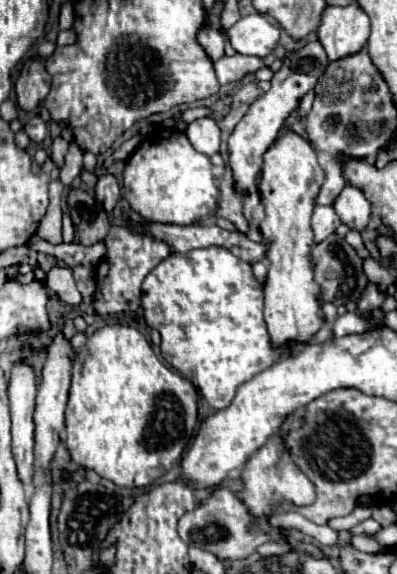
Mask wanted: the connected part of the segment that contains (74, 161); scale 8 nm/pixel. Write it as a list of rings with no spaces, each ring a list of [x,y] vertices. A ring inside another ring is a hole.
[[[72,141],[68,155],[66,155],[66,161],[62,165],[62,171],[60,171],[60,179],[64,181],[66,187],[70,187],[72,179],[78,177],[80,171],[82,171],[82,149]]]

